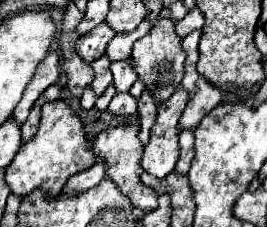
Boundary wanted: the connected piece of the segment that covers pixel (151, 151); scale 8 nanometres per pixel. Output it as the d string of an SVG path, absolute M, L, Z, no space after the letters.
M179 87L167 101L159 105L155 125L151 129L151 139L145 145L145 153L141 159L141 167L147 173L155 175L157 179L167 177L175 169L179 157L177 121L187 101L189 101L189 93Z

